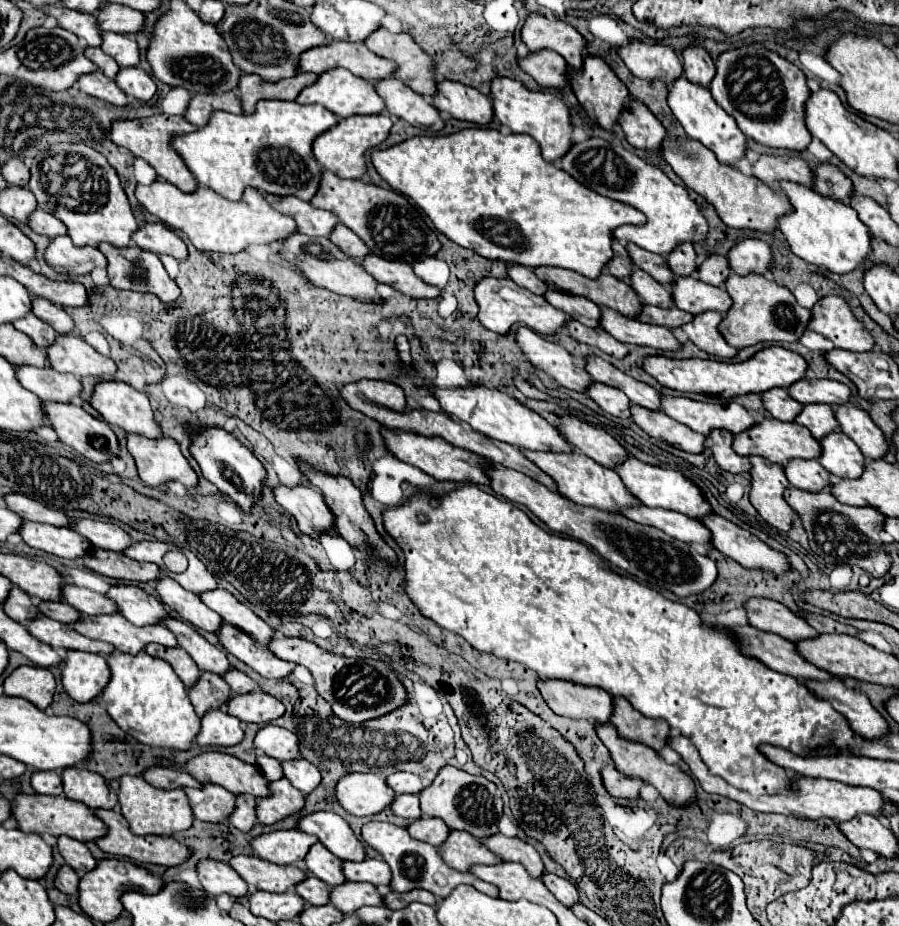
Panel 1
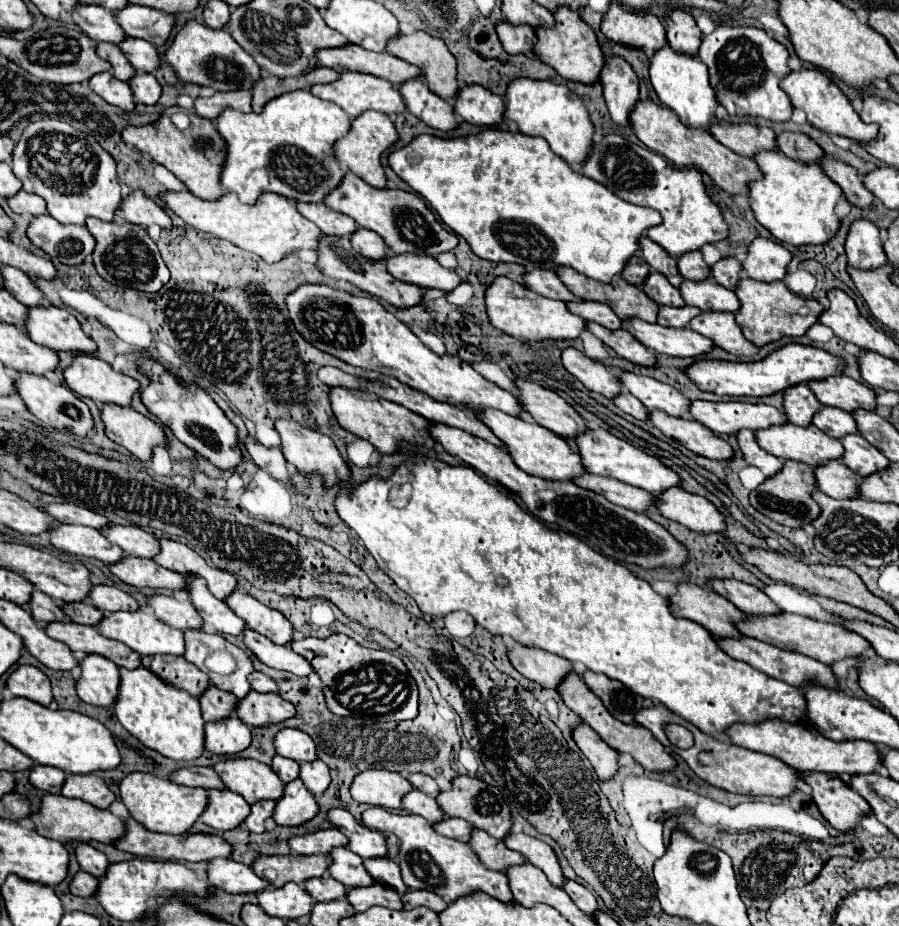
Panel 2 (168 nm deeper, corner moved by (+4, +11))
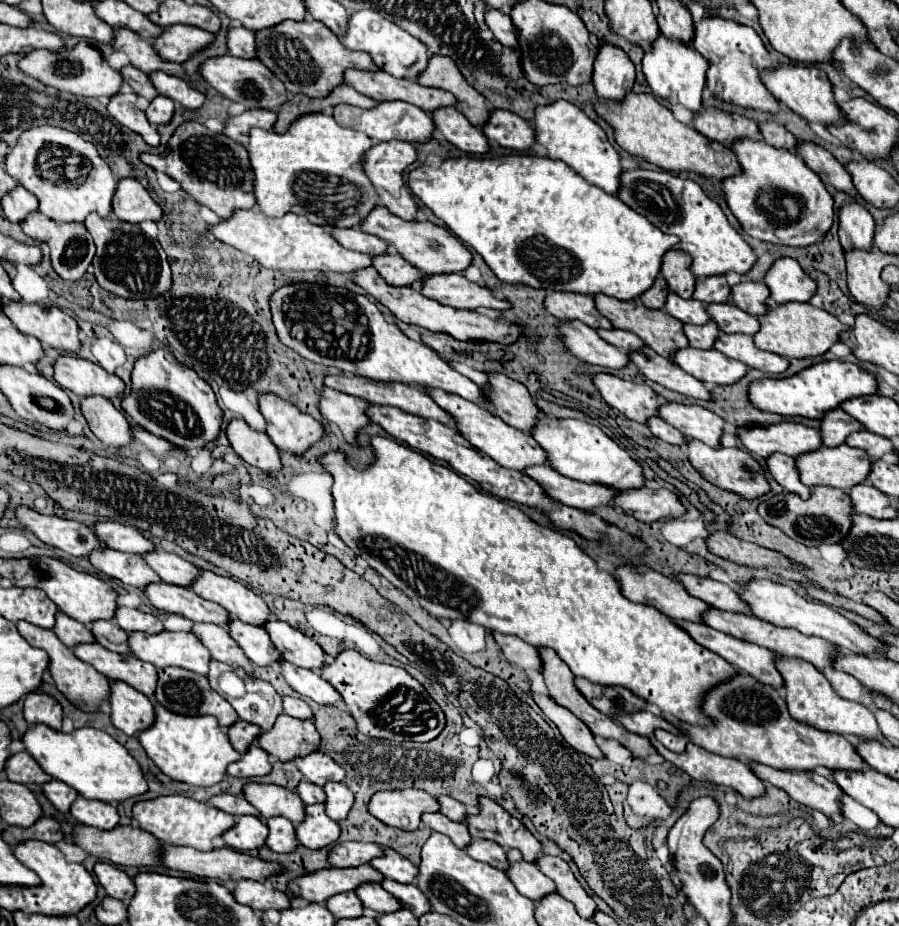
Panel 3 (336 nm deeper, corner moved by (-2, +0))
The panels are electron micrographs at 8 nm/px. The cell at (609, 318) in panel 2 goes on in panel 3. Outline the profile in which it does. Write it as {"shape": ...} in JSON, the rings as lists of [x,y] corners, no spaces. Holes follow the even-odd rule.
{"shape":[[[611,329],[611,331],[597,331],[607,343],[623,349],[623,351],[641,351],[645,347],[645,343],[637,337],[637,335],[631,335],[629,331],[623,331],[623,329]]]}

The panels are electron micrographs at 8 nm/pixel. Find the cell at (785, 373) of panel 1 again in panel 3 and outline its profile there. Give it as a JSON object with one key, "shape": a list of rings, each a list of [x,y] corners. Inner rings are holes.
{"shape":[[[823,361],[803,369],[793,377],[761,379],[751,383],[749,387],[749,399],[755,407],[787,417],[807,417],[807,419],[821,419],[823,413],[837,409],[841,403],[849,399],[875,395],[875,393],[877,393],[875,375],[855,363],[845,363],[845,361]]]}

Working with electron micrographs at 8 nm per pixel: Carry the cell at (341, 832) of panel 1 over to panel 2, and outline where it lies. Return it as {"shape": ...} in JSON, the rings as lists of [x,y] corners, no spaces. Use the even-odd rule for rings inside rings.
{"shape":[[[331,808],[327,812],[327,822],[333,824],[347,838],[345,848],[359,854],[361,858],[373,858],[373,856],[385,856],[387,854],[383,834],[359,824],[349,812],[345,812],[341,808]]]}

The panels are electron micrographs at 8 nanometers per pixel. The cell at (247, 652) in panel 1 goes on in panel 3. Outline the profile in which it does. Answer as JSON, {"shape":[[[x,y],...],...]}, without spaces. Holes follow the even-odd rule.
{"shape":[[[287,661],[279,669],[281,669],[285,681],[299,695],[309,697],[309,699],[313,699],[319,705],[337,705],[337,703],[343,701],[341,695],[339,695],[339,691],[331,683],[327,683],[325,679],[321,679],[319,673],[313,673],[309,669],[299,669],[299,667],[295,667],[295,665],[287,663]]]}

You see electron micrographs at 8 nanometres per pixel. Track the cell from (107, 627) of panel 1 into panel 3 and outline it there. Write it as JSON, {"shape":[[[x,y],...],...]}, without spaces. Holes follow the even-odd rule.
{"shape":[[[131,633],[131,653],[141,661],[153,663],[155,667],[181,667],[199,675],[209,673],[211,653],[193,633],[171,633],[159,635]]]}

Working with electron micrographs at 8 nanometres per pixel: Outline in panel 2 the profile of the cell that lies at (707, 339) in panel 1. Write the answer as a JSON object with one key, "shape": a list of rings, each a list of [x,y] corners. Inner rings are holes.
{"shape":[[[701,312],[689,322],[689,328],[735,356],[753,356],[757,352],[757,346],[741,334],[731,312]]]}

